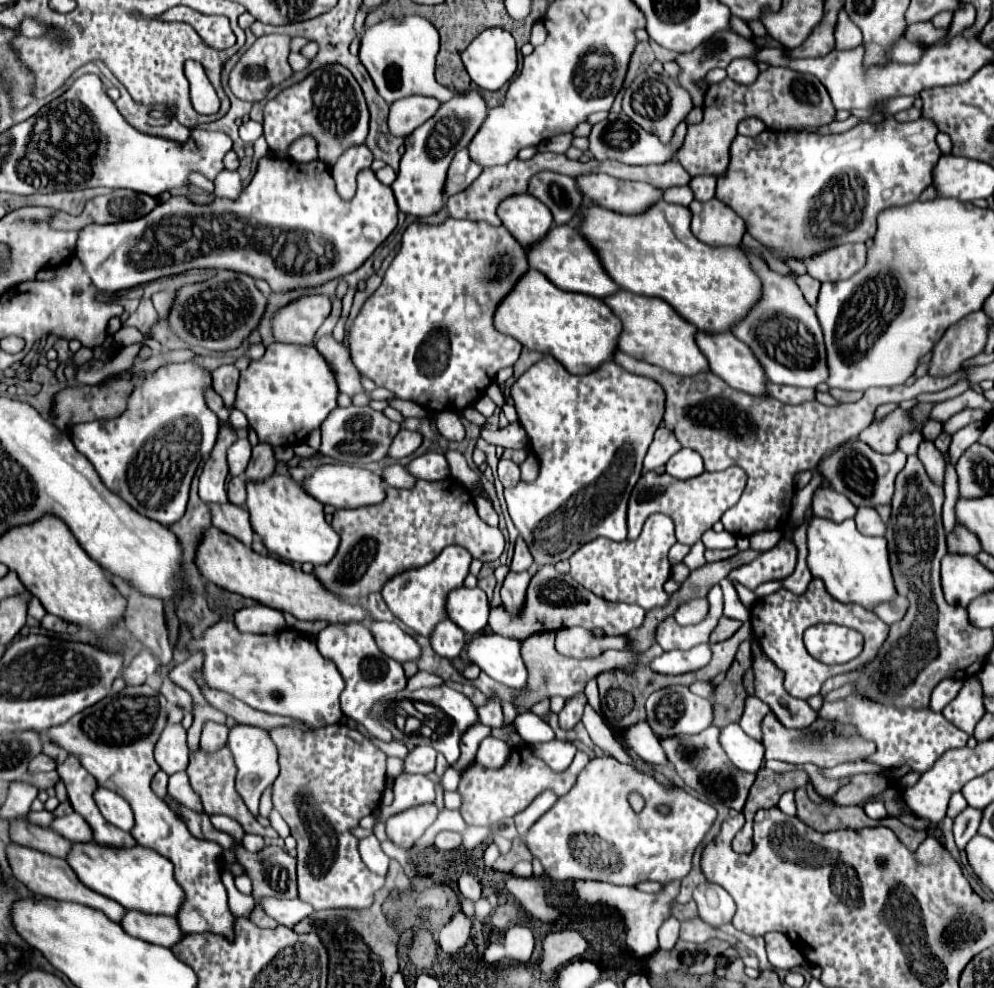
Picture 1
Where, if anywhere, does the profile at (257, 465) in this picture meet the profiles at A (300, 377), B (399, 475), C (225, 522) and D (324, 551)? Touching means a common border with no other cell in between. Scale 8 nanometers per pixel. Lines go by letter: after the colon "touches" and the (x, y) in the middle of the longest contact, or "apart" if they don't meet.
A: touches (267, 442)
B: apart
C: apart
D: touches (258, 480)

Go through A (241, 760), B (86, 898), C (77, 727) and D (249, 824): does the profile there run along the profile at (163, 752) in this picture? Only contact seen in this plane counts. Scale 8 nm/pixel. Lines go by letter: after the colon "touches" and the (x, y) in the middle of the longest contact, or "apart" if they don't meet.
A: apart
B: apart
C: touches (154, 748)
D: touches (188, 759)

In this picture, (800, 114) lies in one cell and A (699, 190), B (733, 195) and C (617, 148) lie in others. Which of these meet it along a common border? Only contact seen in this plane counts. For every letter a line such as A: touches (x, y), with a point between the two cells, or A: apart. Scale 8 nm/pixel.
A: touches (706, 174)
B: touches (785, 129)
C: touches (682, 143)

